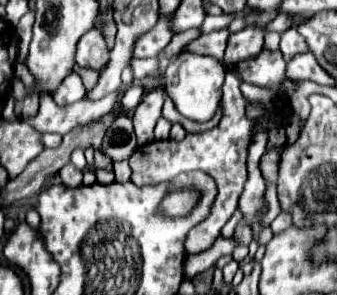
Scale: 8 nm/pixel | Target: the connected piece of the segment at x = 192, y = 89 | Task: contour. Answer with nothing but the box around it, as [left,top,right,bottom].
[166,53,226,121]

